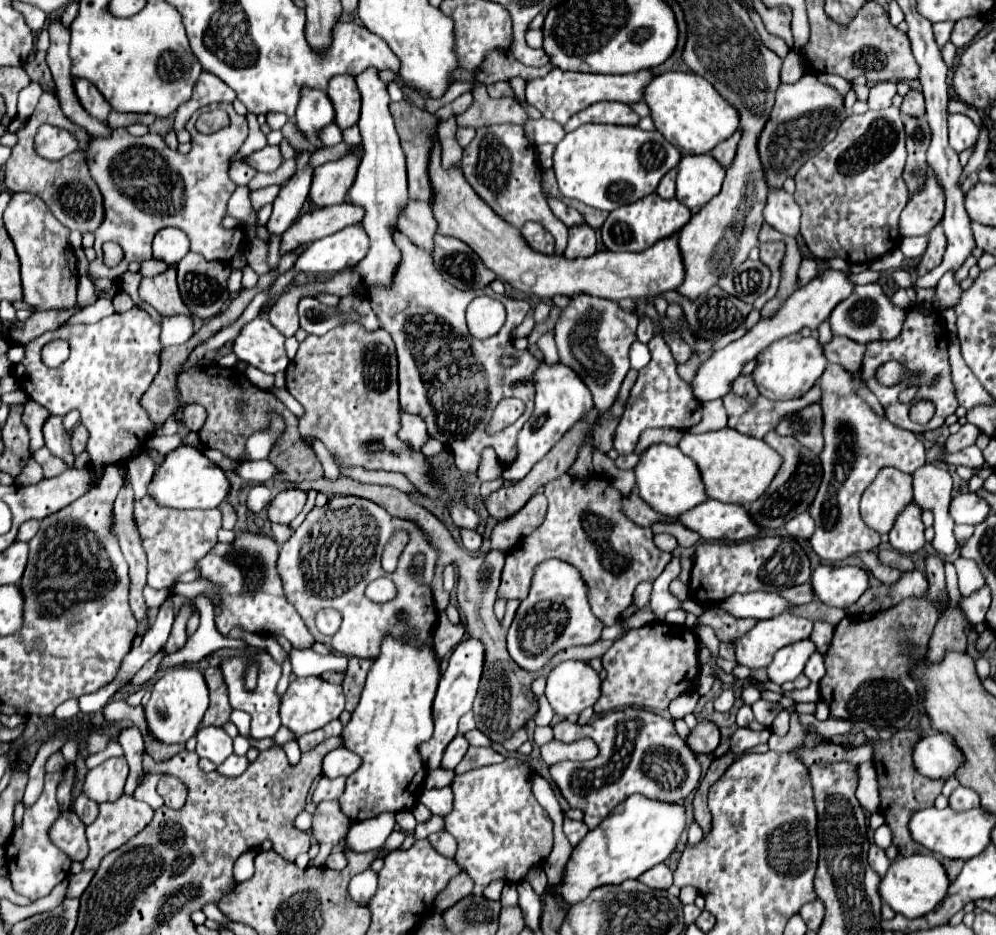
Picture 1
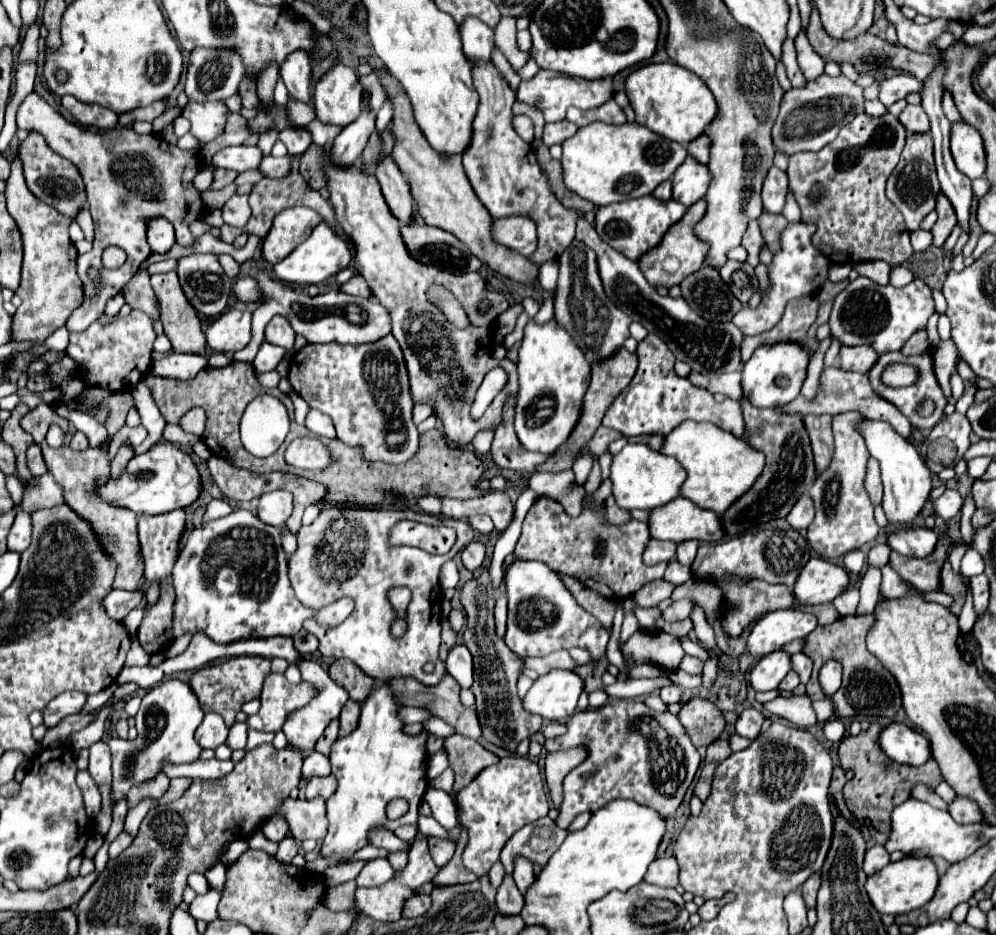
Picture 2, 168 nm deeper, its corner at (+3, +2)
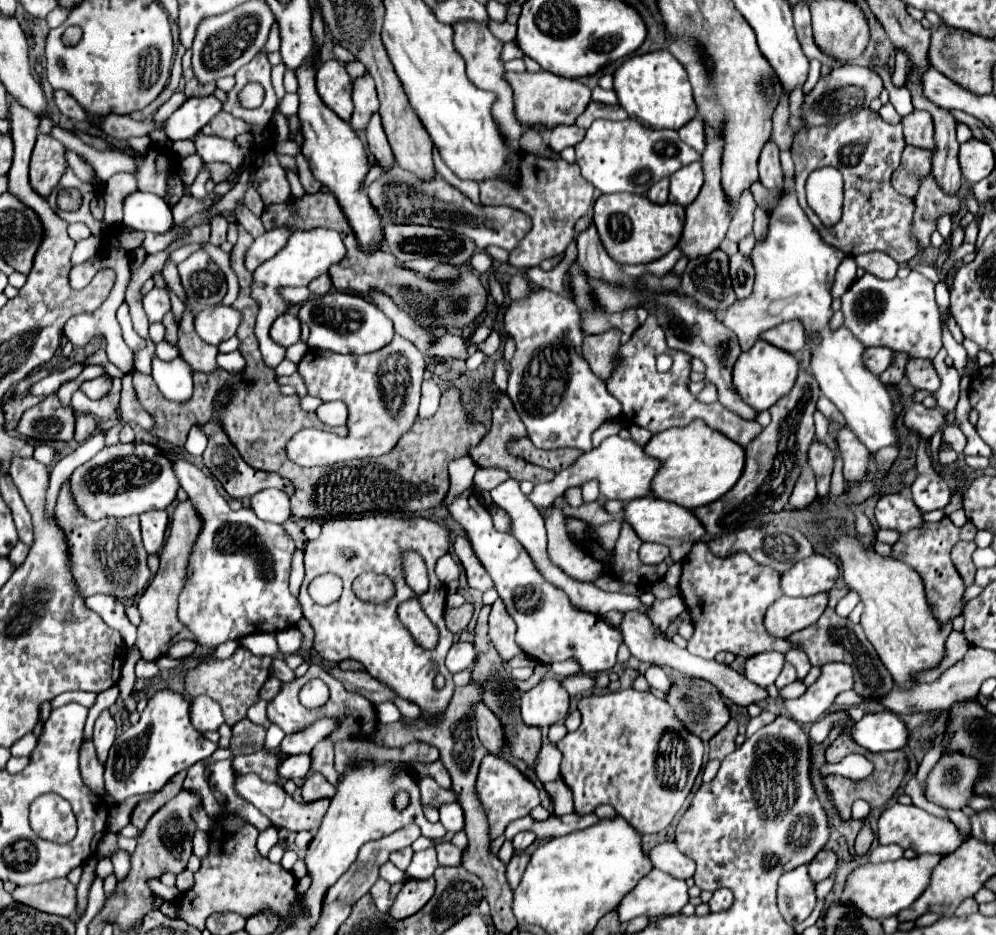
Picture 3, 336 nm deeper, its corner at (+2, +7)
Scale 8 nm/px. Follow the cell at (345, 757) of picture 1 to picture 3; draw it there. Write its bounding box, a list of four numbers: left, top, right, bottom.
[279,754,311,778]

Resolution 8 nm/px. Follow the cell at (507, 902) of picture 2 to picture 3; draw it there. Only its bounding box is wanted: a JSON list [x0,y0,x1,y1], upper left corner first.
[507,854,527,890]

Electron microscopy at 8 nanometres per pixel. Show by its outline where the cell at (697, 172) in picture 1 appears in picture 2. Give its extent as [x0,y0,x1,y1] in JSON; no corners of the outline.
[672,155,710,207]

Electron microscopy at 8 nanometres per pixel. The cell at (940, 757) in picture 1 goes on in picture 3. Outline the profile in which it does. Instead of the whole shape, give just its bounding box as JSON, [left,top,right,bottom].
[851,712,909,752]

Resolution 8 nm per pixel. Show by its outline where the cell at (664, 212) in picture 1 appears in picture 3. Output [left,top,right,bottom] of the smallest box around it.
[593,194,685,264]

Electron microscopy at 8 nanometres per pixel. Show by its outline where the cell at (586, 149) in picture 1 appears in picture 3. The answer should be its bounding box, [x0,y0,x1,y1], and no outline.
[575,118,701,194]

